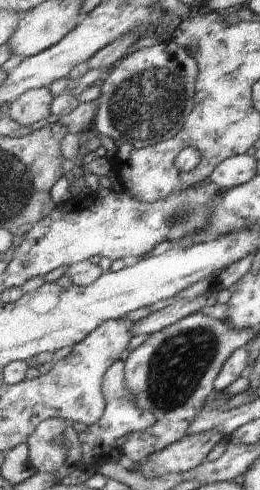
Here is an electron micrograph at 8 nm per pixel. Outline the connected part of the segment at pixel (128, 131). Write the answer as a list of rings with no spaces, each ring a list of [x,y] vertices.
[[[163,39],[157,45],[125,55],[99,82],[101,93],[95,100],[98,108],[93,126],[100,134],[107,135],[114,141],[130,143],[139,149],[161,143],[169,137],[174,138],[183,129],[187,116],[191,115],[198,103],[198,75],[198,61],[189,55],[186,47],[175,43],[173,39]]]

